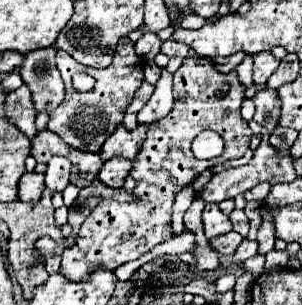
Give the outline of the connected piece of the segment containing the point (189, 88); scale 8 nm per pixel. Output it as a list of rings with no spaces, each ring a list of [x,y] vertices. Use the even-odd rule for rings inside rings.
[[[206,56],[184,58],[182,66],[174,72],[174,108],[168,116],[164,116],[164,120],[158,120],[148,128],[148,136],[136,154],[136,160],[132,160],[130,176],[136,180],[136,188],[132,190],[134,200],[102,200],[84,220],[74,242],[62,252],[60,272],[68,280],[86,280],[88,272],[96,266],[114,270],[120,264],[136,260],[160,242],[172,238],[174,196],[182,188],[190,186],[204,170],[216,164],[224,164],[226,160],[240,158],[248,150],[252,130],[240,116],[244,90],[246,88],[238,80],[236,70],[222,74],[212,68],[212,60]],[[226,82],[232,88],[222,96],[220,88]],[[204,130],[214,130],[224,138],[224,152],[216,160],[196,160],[190,150],[196,134]]]

